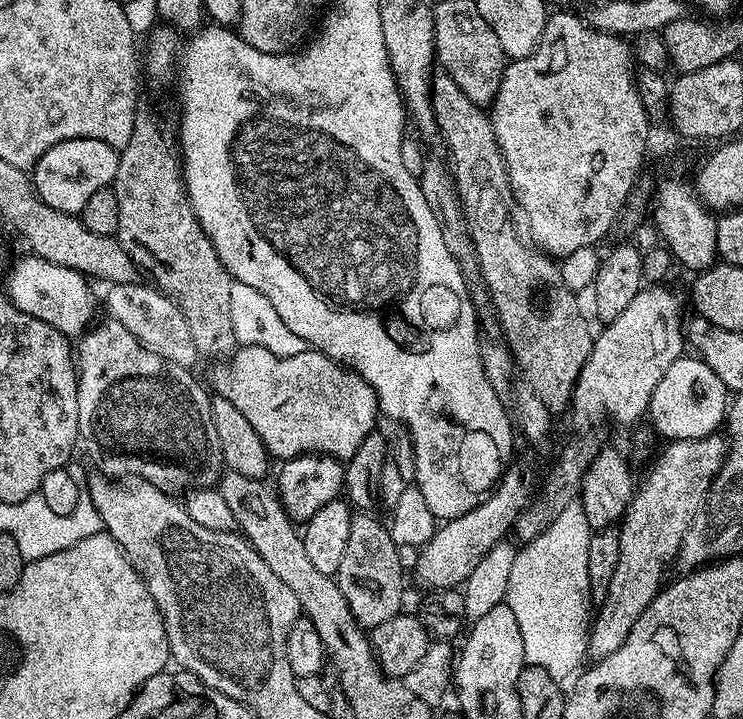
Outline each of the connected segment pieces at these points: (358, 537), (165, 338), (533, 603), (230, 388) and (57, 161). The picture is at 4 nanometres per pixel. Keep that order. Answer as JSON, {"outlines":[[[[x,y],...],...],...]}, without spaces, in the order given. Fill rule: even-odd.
{"outlines":[[[[366,512],[353,515],[350,538],[347,539],[345,553],[342,554],[341,565],[338,566],[334,579],[356,621],[362,628],[371,630],[401,613],[404,586],[400,549],[387,527],[368,515],[370,514]]],[[[143,282],[135,284],[113,284],[107,289],[108,312],[113,320],[122,322],[138,342],[142,342],[154,354],[174,362],[178,366],[191,369],[192,363],[198,360],[198,353],[194,346],[194,338],[190,338],[190,326],[186,326],[186,318],[182,310],[170,297],[164,295],[159,288],[149,286]]],[[[571,504],[538,538],[527,541],[517,551],[514,566],[510,566],[506,602],[522,630],[524,663],[542,666],[542,670],[561,682],[567,681],[567,676],[575,677],[588,656],[594,603],[587,551],[593,533],[582,504]]],[[[245,344],[237,347],[216,368],[212,380],[216,383],[215,395],[230,398],[242,415],[258,430],[262,442],[277,461],[292,460],[296,456],[315,454],[333,456],[335,460],[347,462],[362,446],[369,434],[377,427],[376,416],[381,415],[376,395],[371,386],[359,374],[343,364],[334,362],[326,354],[305,350],[293,356],[275,356],[262,346]]],[[[74,138],[58,142],[58,146],[50,146],[50,150],[38,158],[36,167],[31,169],[30,179],[37,196],[46,202],[46,206],[59,212],[79,214],[90,194],[111,185],[119,161],[119,151],[106,142],[98,138]]]]}

